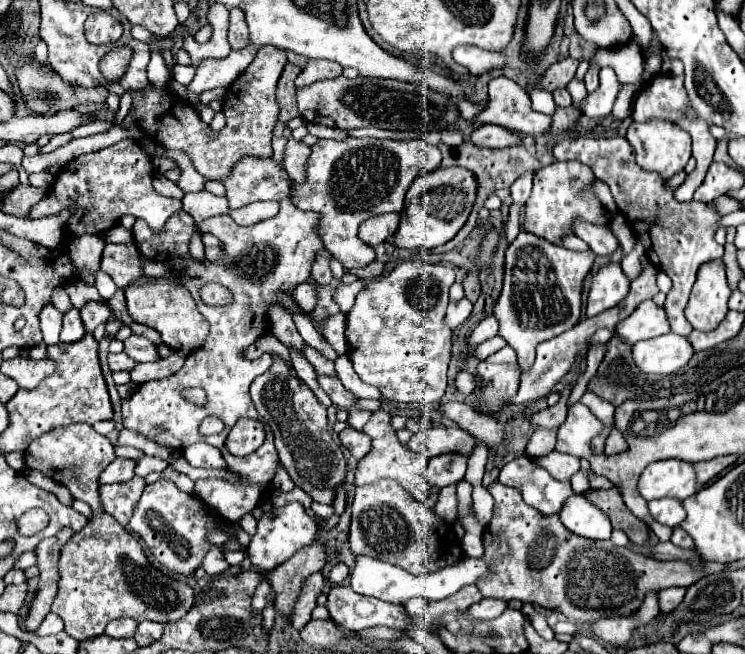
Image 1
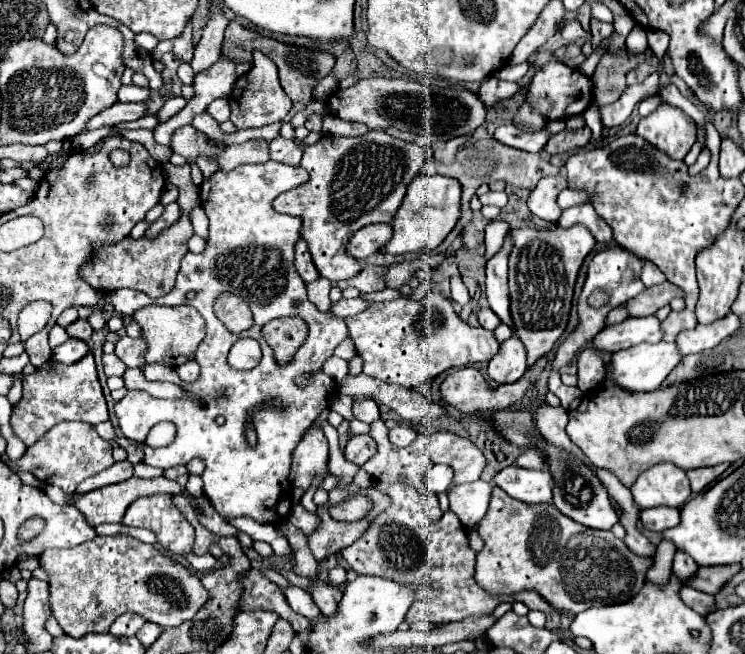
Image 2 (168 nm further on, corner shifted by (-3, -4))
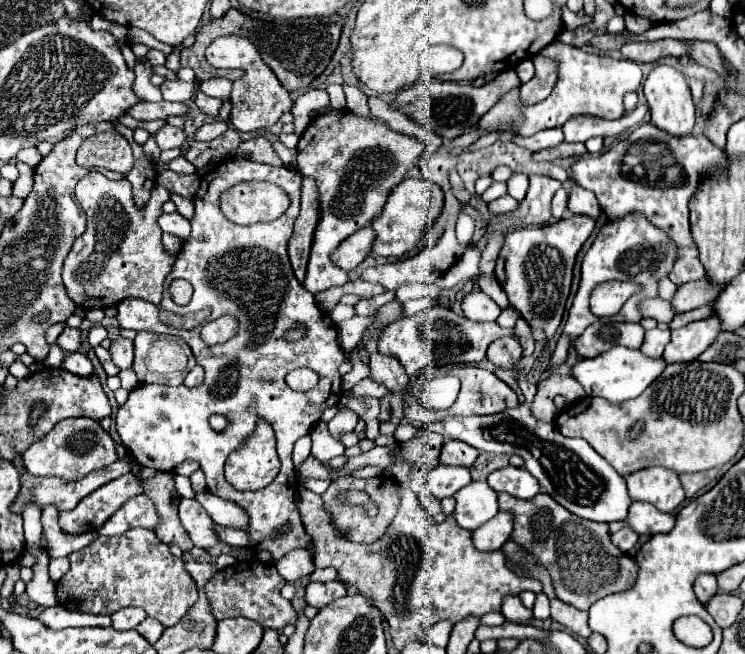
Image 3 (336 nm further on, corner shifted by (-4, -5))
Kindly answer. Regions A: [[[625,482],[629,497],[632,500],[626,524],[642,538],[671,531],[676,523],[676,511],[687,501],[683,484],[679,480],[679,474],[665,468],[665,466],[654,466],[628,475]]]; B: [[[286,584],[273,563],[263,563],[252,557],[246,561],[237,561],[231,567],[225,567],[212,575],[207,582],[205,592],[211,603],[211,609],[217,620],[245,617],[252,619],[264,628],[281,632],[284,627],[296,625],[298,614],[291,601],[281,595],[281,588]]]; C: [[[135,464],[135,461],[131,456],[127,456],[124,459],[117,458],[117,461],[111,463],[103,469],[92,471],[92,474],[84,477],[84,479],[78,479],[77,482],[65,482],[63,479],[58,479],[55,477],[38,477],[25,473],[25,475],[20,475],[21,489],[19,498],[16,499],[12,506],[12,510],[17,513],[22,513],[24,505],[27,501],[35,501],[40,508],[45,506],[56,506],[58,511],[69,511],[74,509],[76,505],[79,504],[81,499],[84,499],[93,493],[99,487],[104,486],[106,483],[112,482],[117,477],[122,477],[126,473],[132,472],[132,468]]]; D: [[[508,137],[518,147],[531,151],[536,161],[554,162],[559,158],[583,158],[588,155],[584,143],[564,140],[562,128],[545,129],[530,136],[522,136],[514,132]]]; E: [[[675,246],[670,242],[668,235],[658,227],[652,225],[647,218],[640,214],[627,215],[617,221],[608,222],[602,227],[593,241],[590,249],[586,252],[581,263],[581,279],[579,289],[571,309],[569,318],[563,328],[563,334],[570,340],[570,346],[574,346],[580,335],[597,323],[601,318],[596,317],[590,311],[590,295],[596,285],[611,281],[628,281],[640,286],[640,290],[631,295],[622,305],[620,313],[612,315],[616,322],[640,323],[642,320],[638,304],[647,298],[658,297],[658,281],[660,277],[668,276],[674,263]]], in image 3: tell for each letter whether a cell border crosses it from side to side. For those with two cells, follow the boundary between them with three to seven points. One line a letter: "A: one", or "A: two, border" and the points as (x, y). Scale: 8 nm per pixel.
A: two, border (632, 502), (634, 500), (649, 502), (660, 510), (674, 514)
B: one
C: one
D: two, border (564, 140), (549, 148), (531, 153)
E: one

